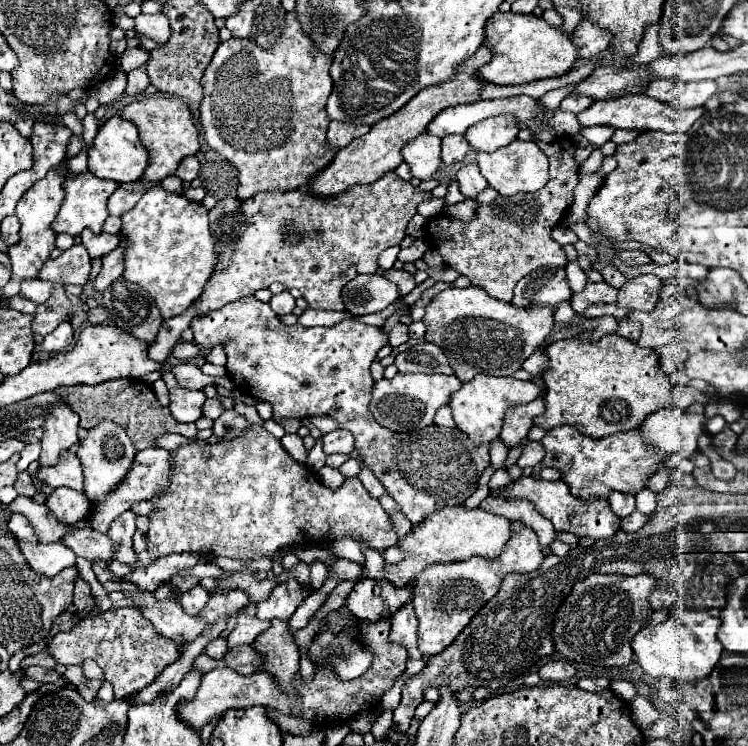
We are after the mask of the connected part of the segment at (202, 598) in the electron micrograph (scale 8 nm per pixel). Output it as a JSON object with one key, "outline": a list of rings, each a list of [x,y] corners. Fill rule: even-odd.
{"outline":[[[196,585],[194,589],[180,595],[180,605],[184,607],[186,613],[198,615],[204,609],[204,605],[208,603],[208,599],[210,599],[210,593],[206,589],[202,589],[200,585]]]}

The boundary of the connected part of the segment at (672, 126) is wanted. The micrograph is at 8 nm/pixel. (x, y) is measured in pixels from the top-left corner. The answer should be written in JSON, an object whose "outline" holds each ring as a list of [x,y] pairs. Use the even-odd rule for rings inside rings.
{"outline":[[[624,95],[624,97],[616,97],[610,101],[594,101],[586,111],[582,111],[578,115],[578,123],[582,127],[592,127],[592,125],[606,125],[606,127],[614,127],[614,129],[640,129],[640,131],[648,131],[648,129],[656,129],[656,131],[688,131],[692,127],[692,123],[704,113],[702,107],[694,107],[694,109],[686,109],[686,111],[676,111],[666,103],[660,103],[656,99],[650,99],[646,95]]]}

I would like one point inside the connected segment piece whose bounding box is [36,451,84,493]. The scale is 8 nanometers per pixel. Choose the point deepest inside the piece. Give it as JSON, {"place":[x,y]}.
{"place":[68,473]}

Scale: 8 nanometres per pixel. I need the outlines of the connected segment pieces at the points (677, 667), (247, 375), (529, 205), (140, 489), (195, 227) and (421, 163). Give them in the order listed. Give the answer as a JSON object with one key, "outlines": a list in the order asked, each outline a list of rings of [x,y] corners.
{"outlines":[[[[674,609],[664,623],[642,627],[632,639],[632,649],[640,667],[652,677],[664,675],[680,681],[698,681],[708,677],[722,657],[722,645],[716,637],[718,629],[720,619],[712,617],[708,611]]],[[[244,297],[218,311],[192,319],[194,343],[202,349],[222,345],[228,357],[226,371],[232,383],[258,401],[268,401],[274,419],[304,419],[310,415],[330,415],[356,439],[362,463],[374,471],[378,481],[392,495],[412,525],[440,507],[462,505],[478,487],[482,471],[490,463],[488,445],[476,447],[460,429],[438,425],[412,433],[394,433],[374,421],[368,401],[374,385],[370,365],[376,353],[388,343],[380,327],[344,319],[334,327],[284,325],[270,311],[270,305],[256,297]]],[[[562,141],[536,143],[550,159],[550,181],[542,189],[536,193],[498,197],[490,205],[478,205],[476,219],[470,223],[438,215],[432,217],[426,227],[428,243],[440,251],[446,265],[504,303],[512,301],[516,283],[528,273],[540,267],[566,267],[568,263],[564,249],[550,237],[550,229],[566,217],[566,211],[574,201],[572,191],[578,185],[578,165],[572,157],[574,145],[568,141],[566,145]]],[[[150,447],[150,449],[144,449],[144,451],[138,451],[136,457],[134,457],[134,463],[132,463],[132,469],[128,471],[128,477],[122,481],[122,485],[118,489],[114,489],[108,497],[104,497],[104,501],[100,501],[100,505],[92,507],[90,515],[88,515],[88,523],[100,531],[100,533],[106,533],[108,531],[108,525],[120,517],[124,511],[128,511],[134,503],[138,501],[148,501],[160,493],[166,493],[168,491],[168,485],[170,485],[170,477],[172,477],[172,459],[170,459],[172,451],[168,449],[160,449],[160,447]]],[[[160,183],[148,189],[142,199],[122,215],[122,233],[120,237],[126,241],[124,247],[124,281],[138,283],[152,299],[156,301],[162,319],[172,319],[184,313],[202,293],[208,277],[216,267],[216,239],[208,227],[208,209],[202,203],[192,203],[180,193],[166,191]]],[[[428,133],[418,135],[402,149],[404,161],[410,165],[412,177],[418,177],[420,181],[428,181],[436,177],[436,171],[440,169],[440,139]]]]}

